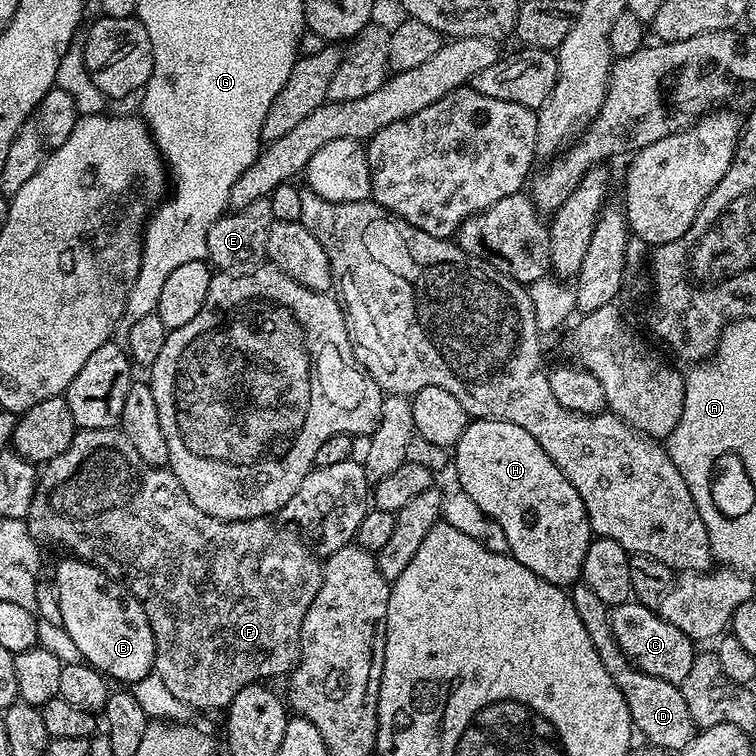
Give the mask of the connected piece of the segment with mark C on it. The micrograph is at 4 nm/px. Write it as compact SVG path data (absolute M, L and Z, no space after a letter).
M629 602L618 604L611 609L612 633L617 649L629 656L631 663L640 671L654 678L662 678L671 684L680 685L690 674L690 666L698 654L697 645L678 626L670 626L661 618L659 611L647 608L645 604Z

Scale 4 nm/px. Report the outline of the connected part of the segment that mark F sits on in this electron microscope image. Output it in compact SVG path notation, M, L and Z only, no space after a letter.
M119 427L77 431L76 437L58 454L58 458L48 461L39 469L34 490L34 502L30 502L30 510L26 517L28 533L33 540L43 542L49 540L52 544L61 544L65 553L71 554L77 560L84 560L95 568L107 574L111 580L119 580L137 600L143 603L146 618L150 622L150 630L154 634L156 647L155 675L166 682L166 690L178 698L190 710L196 708L227 709L229 702L242 690L251 684L259 684L274 676L288 676L295 668L300 658L300 631L306 618L306 610L310 602L314 602L314 594L320 589L322 564L314 555L313 549L295 531L276 528L277 521L272 518L259 520L219 520L194 506L190 502L190 494L182 490L182 482L173 474L171 468L165 466L155 468L144 464L134 450L130 438L120 431Z

